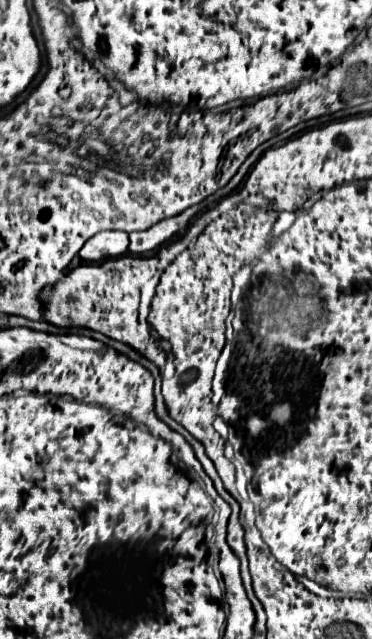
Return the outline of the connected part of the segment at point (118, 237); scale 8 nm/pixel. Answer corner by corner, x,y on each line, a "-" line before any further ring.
102,231
100,235
88,239
78,255
84,261
106,261
128,253
128,243
128,233
124,231

